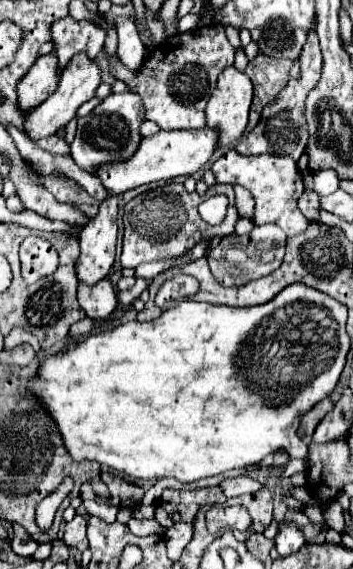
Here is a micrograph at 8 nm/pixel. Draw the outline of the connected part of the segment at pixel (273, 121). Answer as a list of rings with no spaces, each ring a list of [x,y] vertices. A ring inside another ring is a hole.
[[[310,31],[310,39],[306,41],[306,47],[302,49],[302,55],[298,61],[300,61],[300,79],[290,79],[290,83],[286,85],[282,95],[278,95],[278,99],[274,99],[274,103],[270,103],[270,107],[264,107],[258,125],[248,133],[248,137],[244,139],[242,145],[234,147],[240,155],[264,155],[264,153],[290,155],[294,161],[298,161],[300,155],[304,153],[306,119],[302,119],[302,107],[304,107],[308,91],[314,89],[314,83],[318,83],[318,77],[322,73],[322,51],[318,45],[316,31]]]

